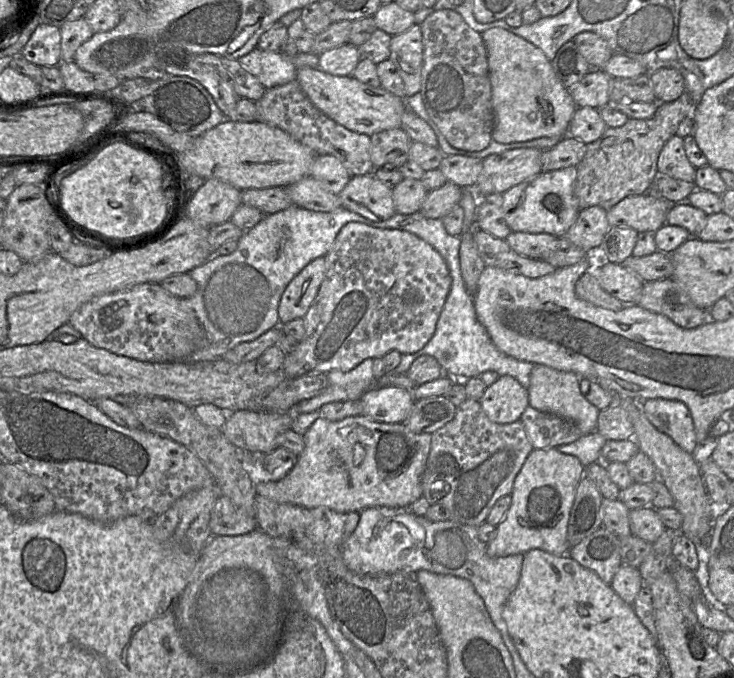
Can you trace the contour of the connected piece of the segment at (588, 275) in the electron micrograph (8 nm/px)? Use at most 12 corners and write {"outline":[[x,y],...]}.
{"outline":[[593,269],[577,280],[584,301],[612,311],[626,304],[600,286]]}

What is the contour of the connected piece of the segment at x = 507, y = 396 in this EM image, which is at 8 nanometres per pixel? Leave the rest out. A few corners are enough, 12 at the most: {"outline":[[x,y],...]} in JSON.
{"outline":[[503,375],[478,401],[492,422],[519,420],[528,390]]}

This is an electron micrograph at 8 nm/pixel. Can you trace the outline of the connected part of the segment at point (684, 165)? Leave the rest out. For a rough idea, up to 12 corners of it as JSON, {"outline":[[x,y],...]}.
{"outline":[[676,134],[658,157],[658,175],[693,183],[696,170]]}

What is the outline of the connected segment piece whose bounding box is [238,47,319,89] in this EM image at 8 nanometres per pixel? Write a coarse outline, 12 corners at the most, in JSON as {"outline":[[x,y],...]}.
{"outline":[[256,47],[238,61],[268,89],[318,68],[319,55]]}

